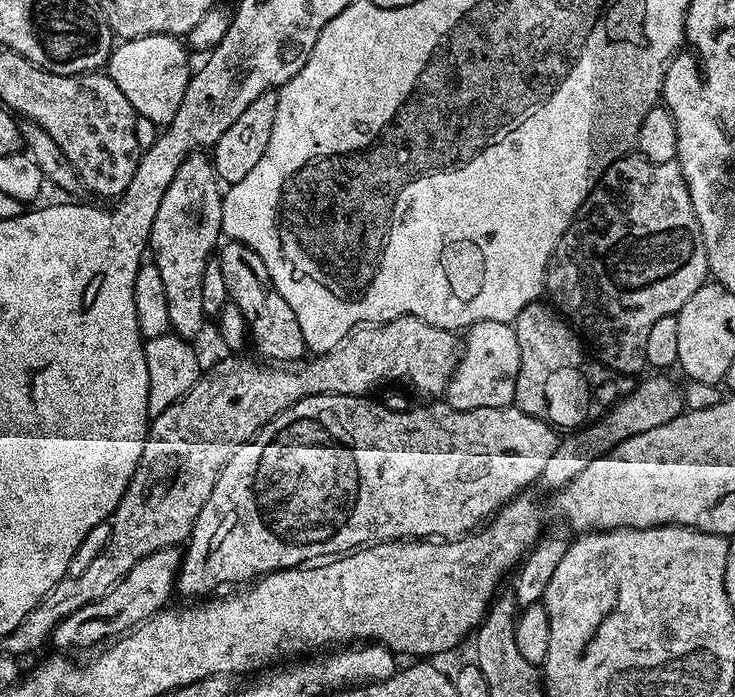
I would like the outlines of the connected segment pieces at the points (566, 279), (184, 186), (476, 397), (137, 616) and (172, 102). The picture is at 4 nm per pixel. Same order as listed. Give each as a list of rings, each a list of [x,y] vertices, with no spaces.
[[[629,154],[619,156],[600,175],[600,181],[590,190],[586,202],[582,202],[582,206],[578,210],[576,217],[570,222],[566,234],[562,234],[558,246],[552,251],[552,256],[548,260],[546,296],[558,309],[559,315],[566,318],[573,329],[583,337],[587,347],[598,357],[599,363],[606,368],[612,369],[617,374],[623,374],[632,378],[635,377],[635,372],[642,371],[648,364],[648,359],[646,358],[646,337],[650,334],[650,329],[654,326],[654,322],[658,322],[658,318],[675,316],[677,312],[680,312],[682,306],[686,306],[686,302],[690,302],[694,290],[701,288],[709,279],[709,276],[708,251],[704,245],[702,230],[698,226],[698,218],[694,214],[694,206],[690,202],[690,190],[686,186],[686,178],[682,174],[679,163],[676,160],[671,160],[670,162],[650,162],[650,158],[645,156]]]
[[[197,150],[178,166],[178,174],[166,186],[154,226],[148,235],[151,263],[156,265],[166,289],[166,311],[170,314],[169,329],[175,335],[193,338],[204,328],[206,317],[202,310],[202,274],[213,259],[222,240],[222,184],[212,165],[209,153]]]
[[[474,322],[463,333],[460,360],[448,383],[446,403],[459,412],[507,408],[516,399],[519,369],[520,351],[515,327],[506,322]]]
[[[179,547],[163,548],[154,550],[154,554],[146,554],[146,558],[142,558],[142,562],[136,562],[134,570],[130,570],[130,574],[126,574],[126,578],[118,582],[118,586],[114,586],[110,594],[106,594],[106,598],[98,598],[98,602],[82,606],[82,610],[77,610],[75,614],[70,614],[70,618],[63,620],[54,630],[51,647],[56,647],[53,649],[64,654],[72,654],[75,648],[92,648],[95,644],[103,645],[113,638],[119,638],[149,620],[174,596],[181,559]]]
[[[143,36],[117,43],[108,58],[106,74],[130,98],[137,116],[150,118],[158,126],[169,124],[178,114],[182,94],[186,94],[190,67],[187,47],[175,36]]]

